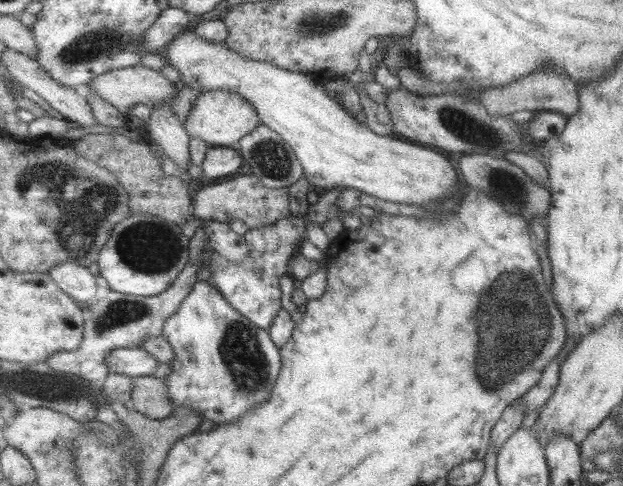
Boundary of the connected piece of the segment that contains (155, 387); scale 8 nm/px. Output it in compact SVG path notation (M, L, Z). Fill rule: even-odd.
M154 376L135 378L130 405L152 419L169 418L178 408L168 397L168 386L164 378Z

